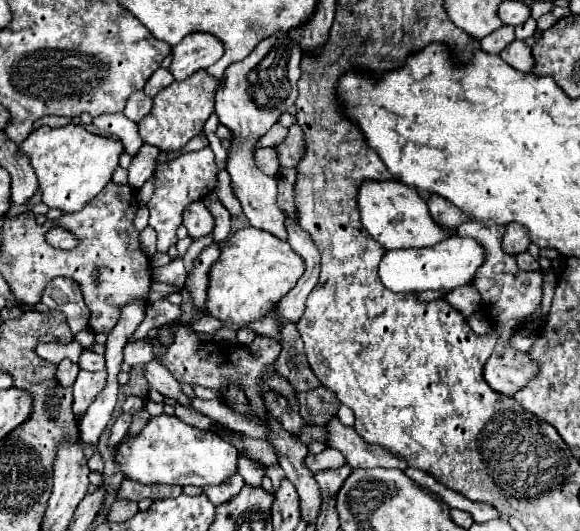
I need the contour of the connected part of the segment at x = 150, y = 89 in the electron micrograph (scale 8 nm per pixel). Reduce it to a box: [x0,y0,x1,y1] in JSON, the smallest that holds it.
[144,68,174,98]

